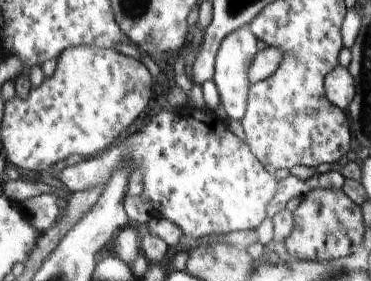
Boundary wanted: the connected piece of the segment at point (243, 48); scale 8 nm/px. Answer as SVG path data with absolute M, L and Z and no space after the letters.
M244 26L236 29L234 33L230 33L228 37L224 37L224 41L220 43L215 57L215 73L212 81L216 84L220 104L224 106L227 119L241 121L245 115L251 84L250 79L248 79L248 67L252 65L257 51L257 37L254 37L254 34Z

